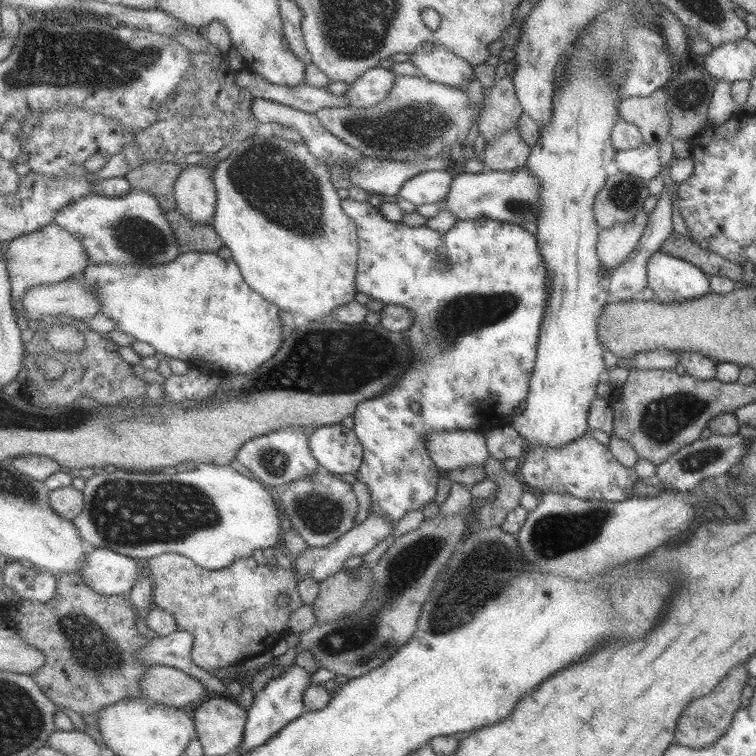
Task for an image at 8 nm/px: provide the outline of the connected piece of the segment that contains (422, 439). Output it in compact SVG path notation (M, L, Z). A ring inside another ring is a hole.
M347 197L342 200L343 208L348 216L351 216L358 225L360 237L360 259L358 262L357 287L358 292L362 292L373 300L378 300L384 305L399 304L406 306L412 316L411 324L406 330L406 341L411 348L410 359L407 359L405 372L399 375L394 385L386 390L382 395L374 399L364 400L357 405L357 410L353 415L354 429L358 437L362 440L365 448L365 456L362 467L355 474L356 478L364 483L370 492L370 511L368 516L384 516L397 528L407 512L411 510L423 509L430 502L433 502L435 490L437 490L437 478L439 471L434 460L426 447L426 438L430 432L455 431L474 429L481 416L485 418L488 414L493 414L500 410L507 416L514 415L514 411L519 406L521 400L525 400L528 395L528 382L533 372L534 360L536 359L536 344L540 322L543 316L544 302L546 301L546 268L544 267L542 256L539 254L535 236L529 234L517 224L490 220L490 218L479 218L474 220L459 220L445 233L439 233L424 226L405 226L402 222L395 223L389 221L382 215L380 207L371 206L369 201L363 202ZM440 258L446 258L446 264L440 263Z

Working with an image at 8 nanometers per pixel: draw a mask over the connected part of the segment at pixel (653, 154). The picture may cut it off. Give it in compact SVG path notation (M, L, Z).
M642 143L638 148L617 151L614 157L617 169L628 174L649 181L657 176L660 170L659 146Z

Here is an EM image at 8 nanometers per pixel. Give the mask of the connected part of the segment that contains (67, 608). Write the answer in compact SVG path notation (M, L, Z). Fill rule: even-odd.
M77 574L61 575L58 578L57 594L49 602L23 599L11 602L10 607L2 610L5 624L15 629L23 641L39 649L46 656L46 663L31 674L47 696L55 705L69 709L81 715L96 715L117 703L119 700L139 697L142 694L142 678L148 667L138 660L138 652L142 651L150 639L139 631L137 612L128 595L104 596L85 584L82 576Z

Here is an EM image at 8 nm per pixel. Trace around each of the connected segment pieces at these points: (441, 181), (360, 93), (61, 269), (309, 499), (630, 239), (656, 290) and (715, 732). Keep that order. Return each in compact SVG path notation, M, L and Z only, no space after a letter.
M439 169L422 172L407 179L399 196L415 206L438 203L448 191L453 177L453 172Z
M389 64L373 67L361 75L359 80L355 80L344 96L353 109L375 107L391 96L397 79L397 75L389 69Z
M53 222L37 232L10 241L6 261L12 280L14 309L19 302L22 302L30 288L44 284L59 284L73 275L83 276L86 268L89 267L90 259L82 240Z
M320 469L308 478L295 480L279 492L278 497L280 508L293 522L295 532L311 547L326 547L355 527L355 518L359 512L357 494L351 484L336 478L329 471Z
M643 210L625 223L617 224L598 233L596 255L605 268L617 268L629 256L641 239L648 222Z
M657 251L647 260L646 281L659 303L691 300L710 292L702 269L664 252Z
M740 662L719 684L715 685L715 688L711 689L711 692L691 700L677 719L673 743L696 749L713 744L729 728L734 712L740 707L741 688L746 685L745 680L748 677L744 662Z

